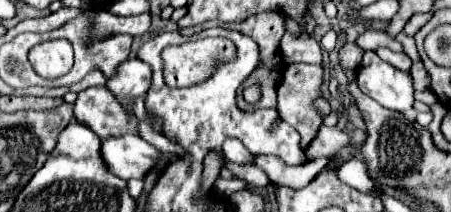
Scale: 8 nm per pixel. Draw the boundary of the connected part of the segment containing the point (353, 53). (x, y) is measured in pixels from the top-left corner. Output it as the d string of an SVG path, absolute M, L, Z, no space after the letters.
M346 43L338 51L338 55L340 55L340 65L342 65L344 73L348 75L350 81L354 81L356 79L356 69L358 69L360 59L362 59L362 49L356 47L356 43Z

